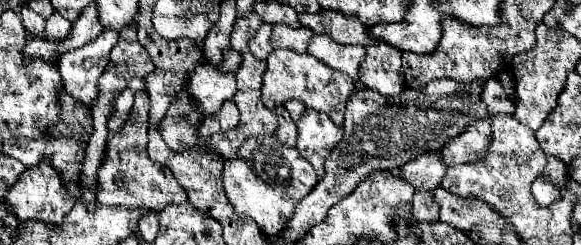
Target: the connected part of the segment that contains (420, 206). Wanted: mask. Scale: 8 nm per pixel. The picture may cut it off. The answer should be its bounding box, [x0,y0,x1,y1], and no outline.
[411,191,439,223]

